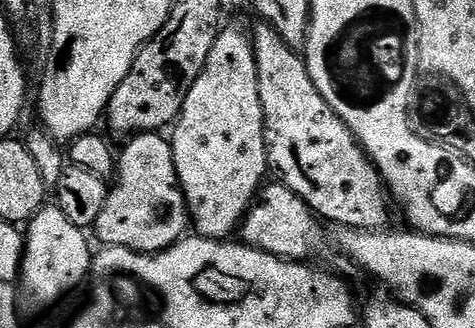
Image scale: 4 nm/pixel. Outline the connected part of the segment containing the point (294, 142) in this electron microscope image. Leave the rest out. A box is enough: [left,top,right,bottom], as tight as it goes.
[251,24,391,230]

